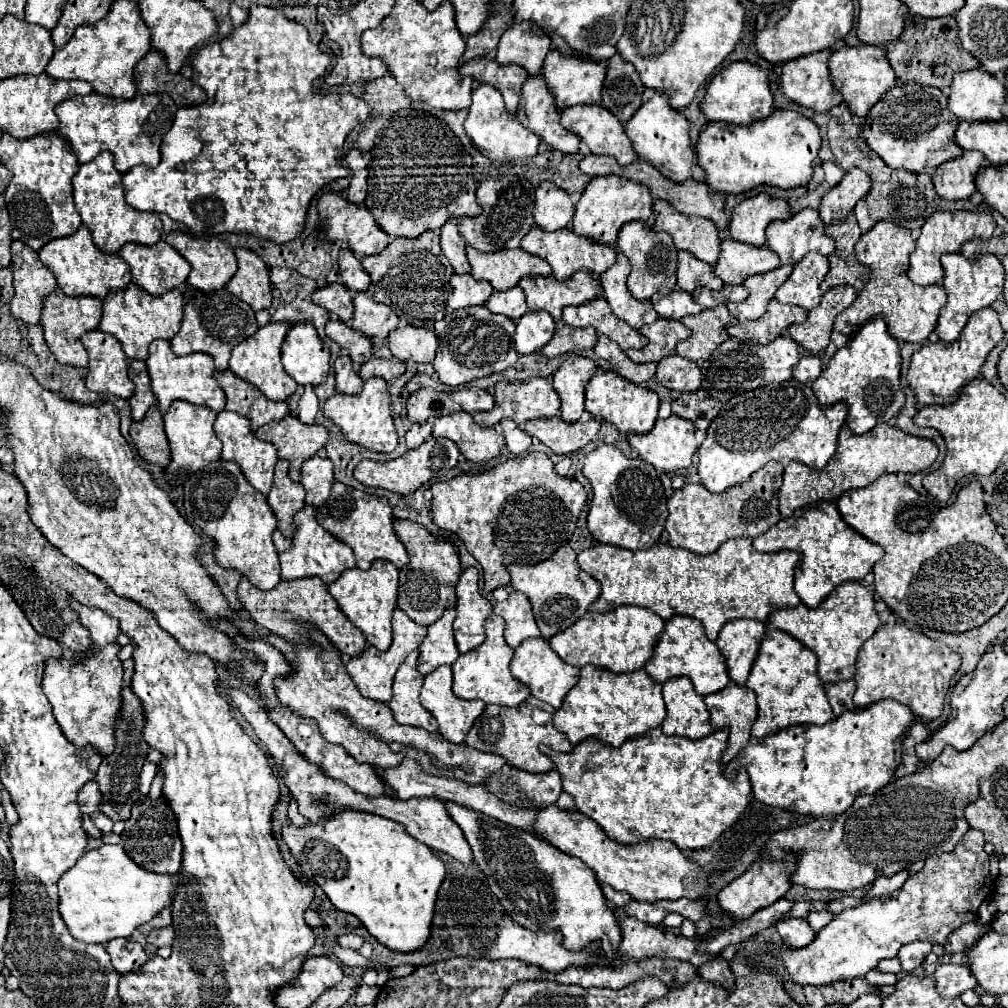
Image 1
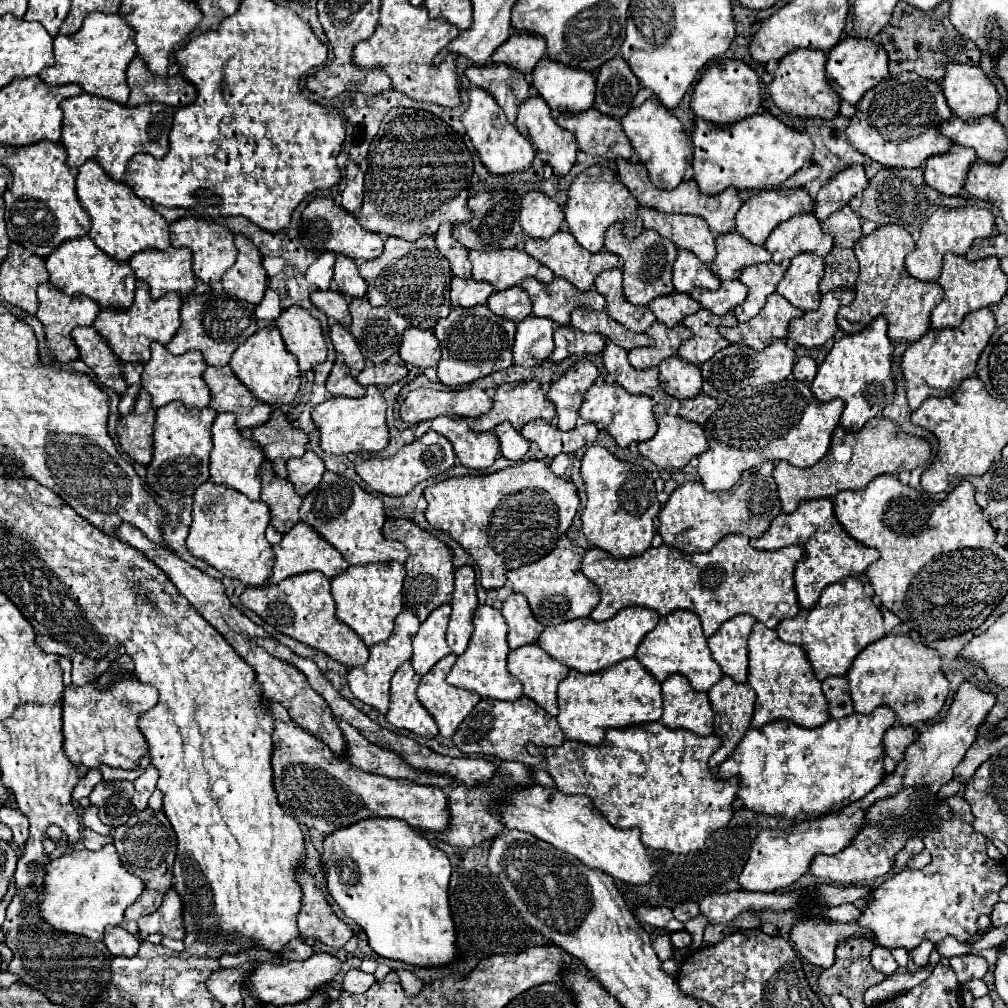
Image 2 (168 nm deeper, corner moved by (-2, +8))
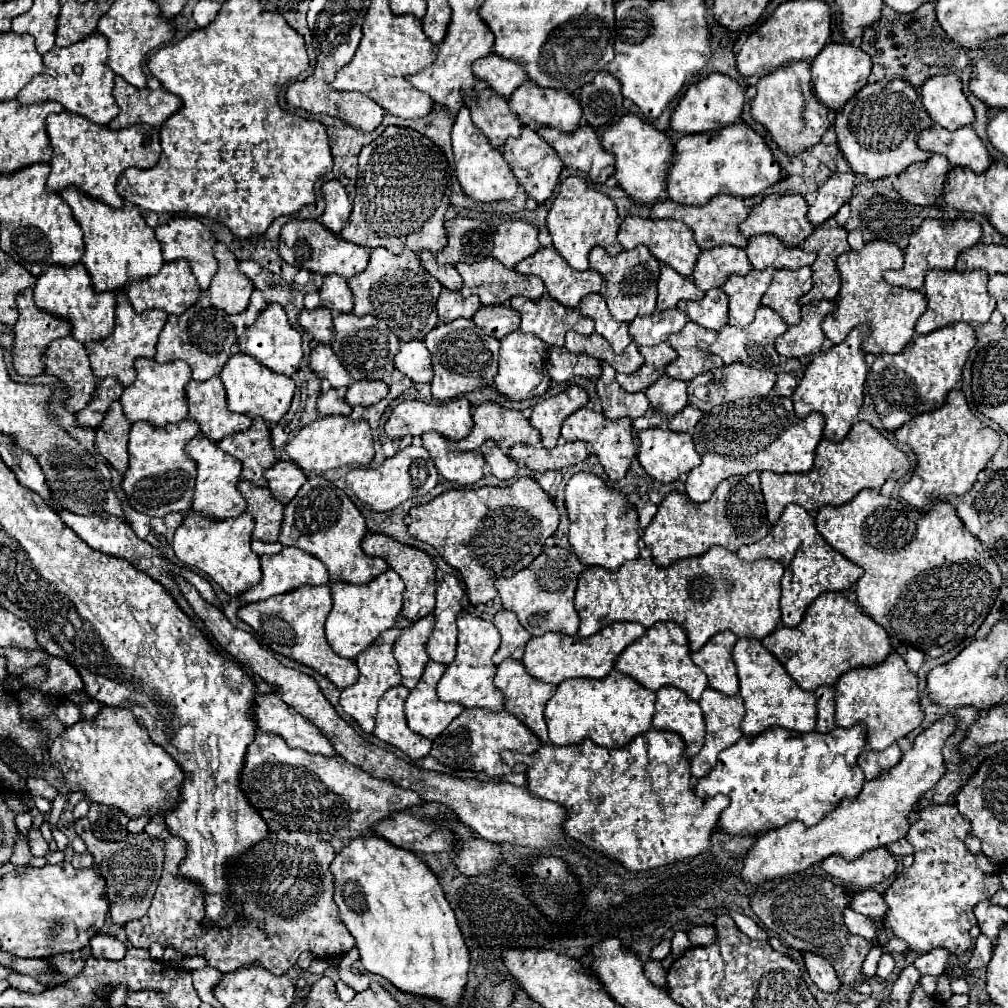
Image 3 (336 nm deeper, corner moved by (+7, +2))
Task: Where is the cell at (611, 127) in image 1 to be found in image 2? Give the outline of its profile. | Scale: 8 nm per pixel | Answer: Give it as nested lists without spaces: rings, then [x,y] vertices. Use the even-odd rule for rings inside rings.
[[[595,108],[575,116],[559,116],[557,124],[575,134],[579,150],[585,154],[605,156],[609,160],[629,160],[633,154],[631,142],[627,140],[621,124],[611,120],[611,116],[595,112]]]

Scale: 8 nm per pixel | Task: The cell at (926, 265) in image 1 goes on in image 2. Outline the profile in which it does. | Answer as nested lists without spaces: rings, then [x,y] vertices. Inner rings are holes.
[[[965,206],[965,208],[939,208],[931,214],[931,218],[921,226],[921,238],[917,240],[915,250],[905,258],[905,270],[909,276],[923,280],[923,282],[935,282],[939,278],[939,268],[943,262],[945,252],[953,252],[959,256],[965,256],[973,240],[977,238],[989,238],[993,230],[993,214],[979,206]]]

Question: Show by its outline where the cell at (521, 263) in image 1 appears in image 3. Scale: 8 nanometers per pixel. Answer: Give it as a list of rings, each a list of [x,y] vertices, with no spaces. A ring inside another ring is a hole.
[[[484,258],[474,264],[458,264],[464,284],[460,294],[466,298],[470,294],[478,294],[482,304],[498,304],[506,302],[512,296],[524,296],[530,300],[538,300],[544,294],[544,282],[540,278],[518,274],[494,262],[492,258]]]

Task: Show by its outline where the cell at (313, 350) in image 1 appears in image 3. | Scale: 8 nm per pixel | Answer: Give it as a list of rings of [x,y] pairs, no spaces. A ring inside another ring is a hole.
[[[268,304],[266,310],[260,312],[258,320],[246,330],[246,334],[238,338],[238,342],[240,342],[240,350],[244,354],[258,358],[258,362],[262,362],[270,370],[274,370],[278,374],[286,374],[286,376],[294,376],[300,368],[302,358],[304,358],[302,336],[296,328],[290,328],[286,312],[278,304]]]

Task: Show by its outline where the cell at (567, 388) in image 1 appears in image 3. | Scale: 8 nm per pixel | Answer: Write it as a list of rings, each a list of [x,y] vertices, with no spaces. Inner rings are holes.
[[[570,384],[566,390],[562,390],[556,396],[546,398],[544,402],[538,402],[532,410],[530,422],[534,428],[542,434],[544,448],[554,448],[560,438],[560,426],[568,414],[582,408],[588,402],[588,394],[582,386]]]

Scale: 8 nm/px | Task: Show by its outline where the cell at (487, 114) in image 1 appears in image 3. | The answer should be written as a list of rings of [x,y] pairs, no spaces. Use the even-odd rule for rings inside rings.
[[[462,106],[458,112],[458,118],[452,128],[452,148],[454,148],[454,158],[456,158],[456,172],[458,180],[462,184],[462,190],[480,202],[494,202],[494,200],[508,200],[514,198],[518,182],[514,178],[514,172],[510,170],[508,162],[502,158],[502,152],[494,146],[490,146],[490,140],[478,126],[474,126],[470,108]]]

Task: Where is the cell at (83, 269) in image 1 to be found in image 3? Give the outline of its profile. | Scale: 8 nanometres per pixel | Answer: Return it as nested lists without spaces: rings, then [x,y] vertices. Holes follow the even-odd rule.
[[[76,262],[74,266],[50,266],[46,272],[38,276],[38,282],[34,286],[34,302],[42,310],[66,318],[72,324],[72,336],[80,342],[100,340],[112,334],[114,330],[114,302],[116,302],[116,290],[114,292],[102,292],[98,294],[92,286],[92,278],[86,272],[82,262]]]

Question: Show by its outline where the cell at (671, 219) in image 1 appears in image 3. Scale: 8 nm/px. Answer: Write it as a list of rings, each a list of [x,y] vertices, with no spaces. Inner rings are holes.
[[[628,216],[620,224],[618,240],[624,246],[624,250],[630,250],[638,244],[644,244],[650,248],[650,252],[662,262],[672,266],[678,274],[690,276],[696,264],[696,258],[700,254],[698,244],[694,242],[692,230],[686,228],[682,222],[670,222],[670,220],[652,220],[652,218],[640,218],[640,216]]]

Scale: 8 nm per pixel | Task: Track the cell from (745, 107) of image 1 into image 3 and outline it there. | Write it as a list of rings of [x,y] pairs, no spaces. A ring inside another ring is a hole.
[[[712,72],[706,78],[702,78],[696,84],[690,84],[682,100],[678,102],[672,118],[670,118],[670,128],[682,134],[700,134],[700,132],[714,132],[720,128],[726,128],[734,124],[744,108],[744,94],[740,84],[720,72]]]

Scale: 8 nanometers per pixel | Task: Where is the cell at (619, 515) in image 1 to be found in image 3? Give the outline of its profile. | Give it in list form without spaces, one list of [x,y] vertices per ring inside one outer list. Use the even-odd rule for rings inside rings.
[[[578,472],[568,480],[564,496],[570,516],[568,540],[574,554],[580,558],[584,566],[602,566],[608,570],[618,570],[622,562],[638,558],[640,554],[638,510],[624,492],[610,488],[596,474]]]

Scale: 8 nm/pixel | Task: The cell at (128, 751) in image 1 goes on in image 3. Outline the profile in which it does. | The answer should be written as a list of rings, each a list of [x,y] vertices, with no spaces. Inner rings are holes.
[[[90,802],[88,820],[90,820],[92,834],[100,840],[122,840],[128,834],[126,824],[130,818],[126,818],[122,810],[114,810],[112,806]]]

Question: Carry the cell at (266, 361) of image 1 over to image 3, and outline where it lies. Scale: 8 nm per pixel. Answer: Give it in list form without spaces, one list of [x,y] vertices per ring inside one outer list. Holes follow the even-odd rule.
[[[242,352],[234,354],[234,358],[230,358],[230,362],[226,362],[220,378],[226,388],[228,408],[232,412],[248,414],[252,418],[262,416],[266,422],[278,422],[290,408],[290,402],[294,396],[292,378],[272,372],[270,368],[262,366],[256,358],[252,358],[248,354],[242,354]]]

